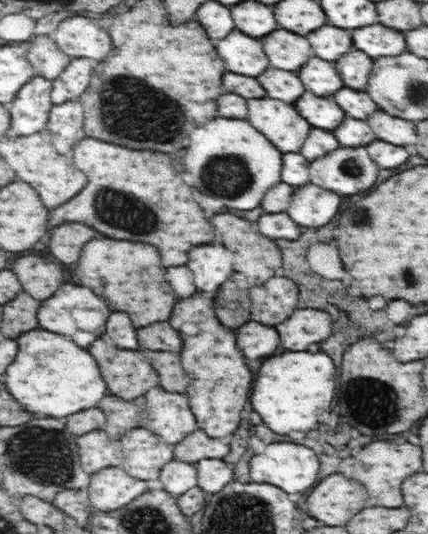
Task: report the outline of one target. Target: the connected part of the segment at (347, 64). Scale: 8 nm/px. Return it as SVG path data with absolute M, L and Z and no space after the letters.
M352 49L333 64L346 87L356 91L366 90L372 71L372 59L364 51Z

